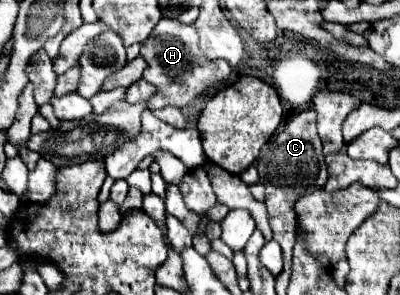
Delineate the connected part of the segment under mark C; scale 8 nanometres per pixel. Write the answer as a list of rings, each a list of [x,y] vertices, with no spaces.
[[[306,109],[292,117],[284,129],[280,129],[272,141],[264,145],[258,155],[256,169],[260,183],[266,187],[266,209],[268,221],[274,231],[274,239],[280,243],[284,253],[284,271],[288,271],[292,261],[292,243],[296,241],[296,221],[294,221],[294,203],[304,195],[312,193],[326,185],[328,169],[322,155],[322,141],[316,133],[316,111]]]

